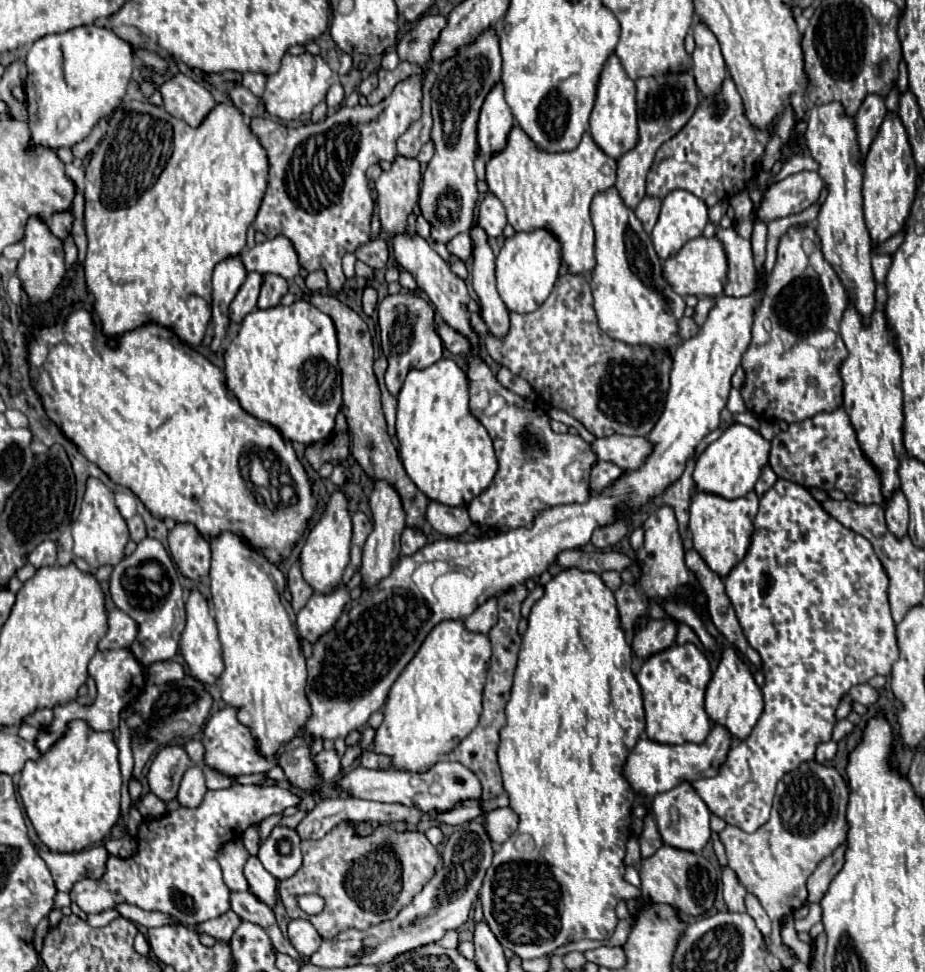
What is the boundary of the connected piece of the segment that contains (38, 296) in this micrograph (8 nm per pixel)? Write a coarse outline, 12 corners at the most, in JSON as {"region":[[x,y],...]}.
{"region":[[31,216],[17,276],[33,304],[65,276],[63,242]]}

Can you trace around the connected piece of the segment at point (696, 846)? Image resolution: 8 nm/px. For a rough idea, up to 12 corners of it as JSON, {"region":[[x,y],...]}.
{"region":[[691,782],[655,794],[665,844],[701,852],[711,812]]}

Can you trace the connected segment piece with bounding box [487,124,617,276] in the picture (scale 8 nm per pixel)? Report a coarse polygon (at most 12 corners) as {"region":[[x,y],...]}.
{"region":[[515,124],[487,160],[515,230],[549,228],[571,274],[595,268],[591,198],[617,160],[583,134],[545,152]]}

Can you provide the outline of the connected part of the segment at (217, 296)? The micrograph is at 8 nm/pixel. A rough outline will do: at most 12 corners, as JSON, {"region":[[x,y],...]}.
{"region":[[241,256],[213,272],[213,350],[229,328],[229,304],[247,270]]}

